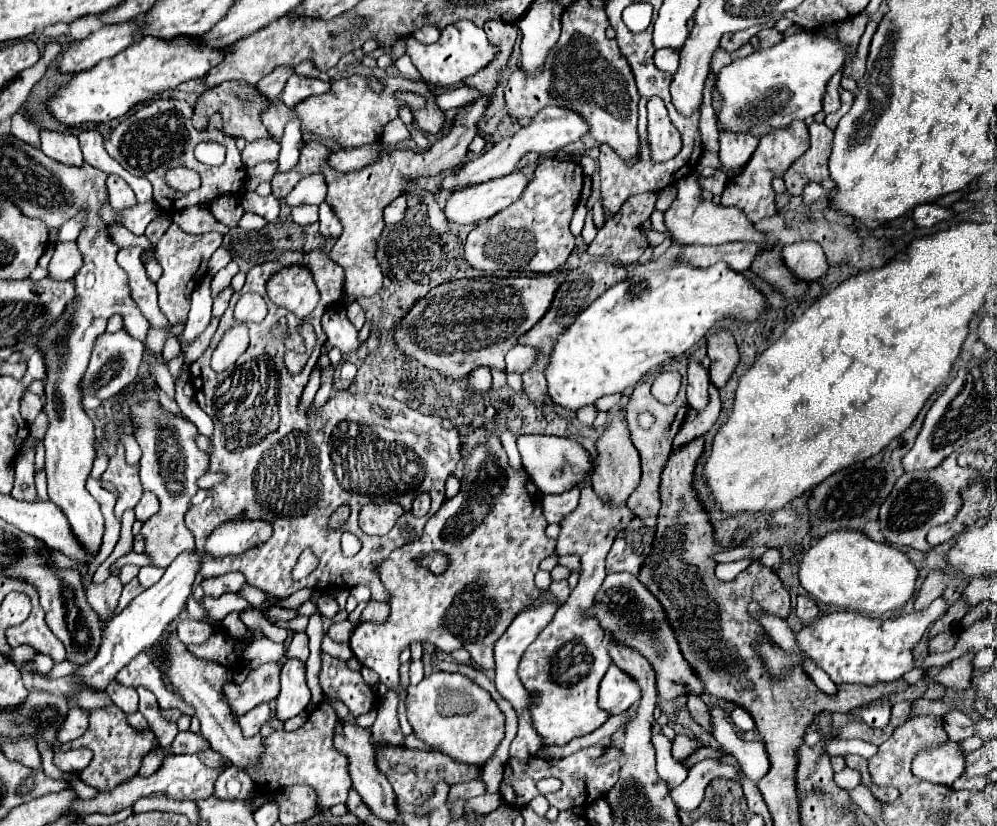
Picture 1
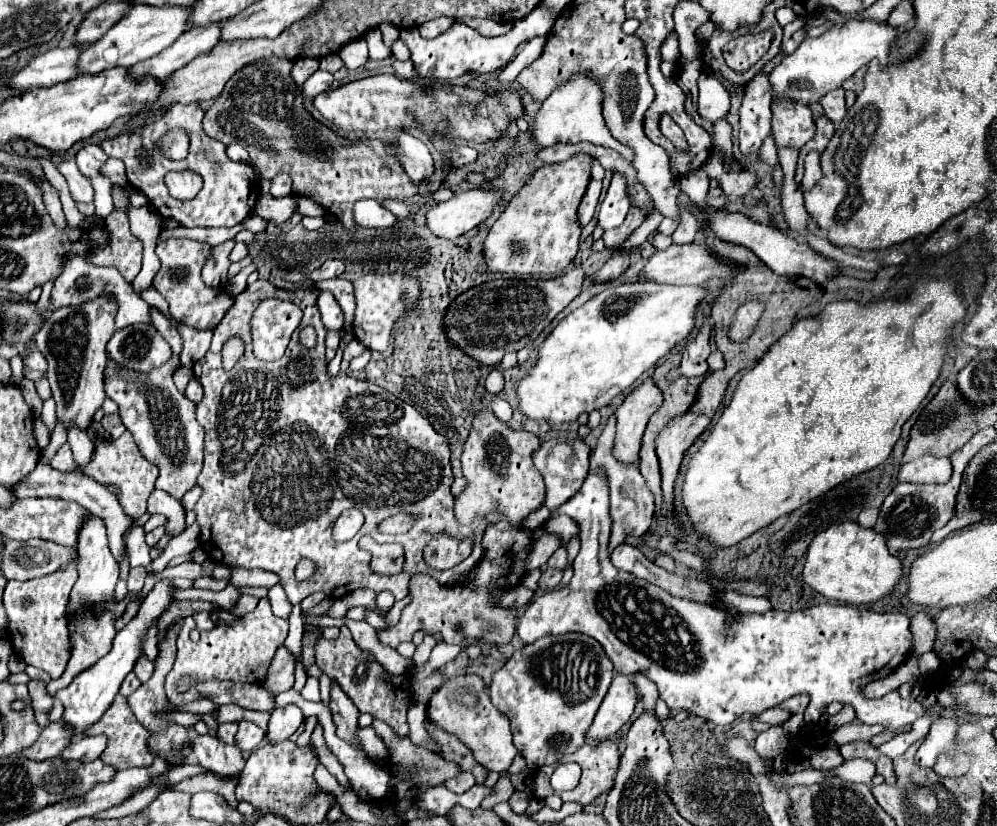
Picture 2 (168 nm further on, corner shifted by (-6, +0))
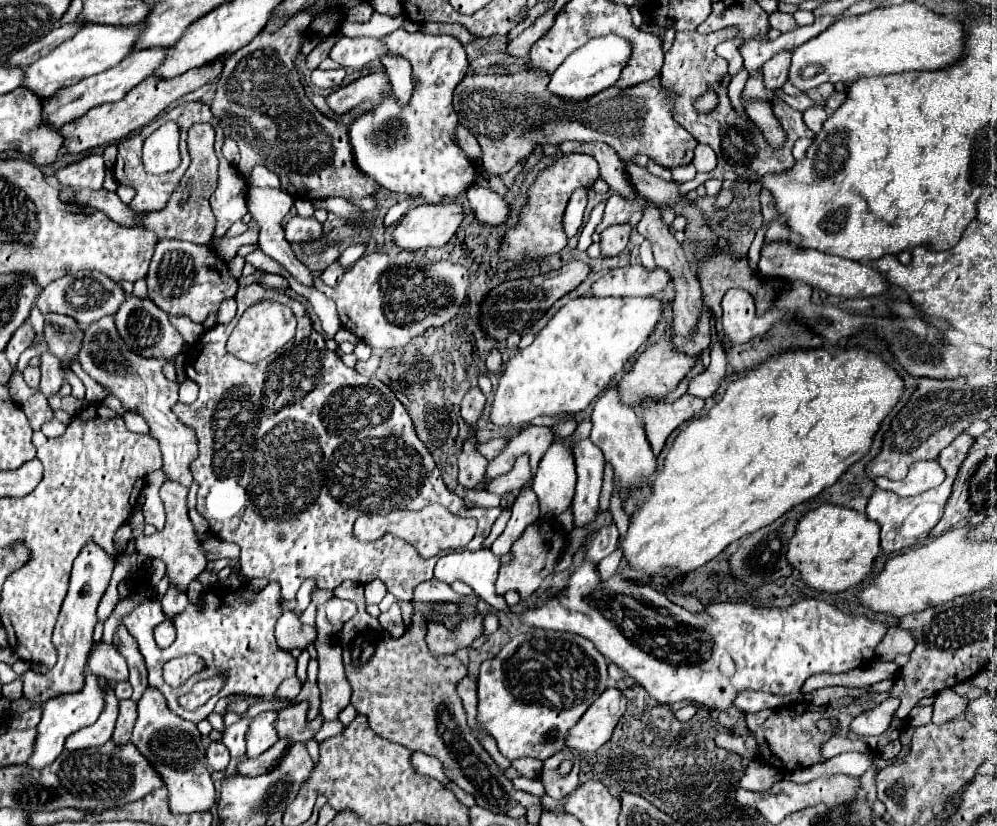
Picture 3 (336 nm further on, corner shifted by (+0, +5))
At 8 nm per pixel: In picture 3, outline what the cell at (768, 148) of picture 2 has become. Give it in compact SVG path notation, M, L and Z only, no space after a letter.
M758 72L749 76L741 96L745 100L750 100L752 98L774 96L774 93L766 89L763 83L763 74Z

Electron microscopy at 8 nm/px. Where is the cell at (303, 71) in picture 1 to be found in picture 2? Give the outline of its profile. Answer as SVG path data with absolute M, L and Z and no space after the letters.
M328 54L328 56L320 58L320 68L326 72L338 72L342 68L342 60L336 54Z

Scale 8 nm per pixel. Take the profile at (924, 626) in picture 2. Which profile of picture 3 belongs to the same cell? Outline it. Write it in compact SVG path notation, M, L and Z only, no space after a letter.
M894 625L888 629L882 643L876 647L876 655L882 661L892 661L900 653L910 653L914 649L916 641L914 635L908 629L902 629L900 625Z

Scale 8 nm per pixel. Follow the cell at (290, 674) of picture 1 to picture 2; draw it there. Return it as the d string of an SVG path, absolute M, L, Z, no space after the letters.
M296 706L276 708L270 714L270 722L268 722L268 730L266 730L268 742L278 744L278 742L288 740L302 722L304 722L304 714L300 708L296 708Z

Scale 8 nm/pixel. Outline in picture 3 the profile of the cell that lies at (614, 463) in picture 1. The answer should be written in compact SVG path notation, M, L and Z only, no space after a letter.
M662 337L656 345L650 345L632 365L632 369L622 377L622 381L618 383L618 393L620 393L620 401L624 405L630 407L638 407L642 405L642 401L646 401L646 397L654 397L654 399L662 399L664 395L668 395L670 391L676 389L676 385L682 381L682 377L686 377L686 373L692 367L692 359L676 353L672 349L670 337Z

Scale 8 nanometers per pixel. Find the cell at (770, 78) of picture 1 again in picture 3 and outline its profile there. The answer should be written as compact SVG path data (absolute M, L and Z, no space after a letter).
M904 3L888 9L874 9L862 15L842 17L818 37L792 51L790 83L800 91L822 83L854 83L858 75L888 75L902 71L942 69L960 59L964 51L964 31L958 21L934 15L918 3Z

